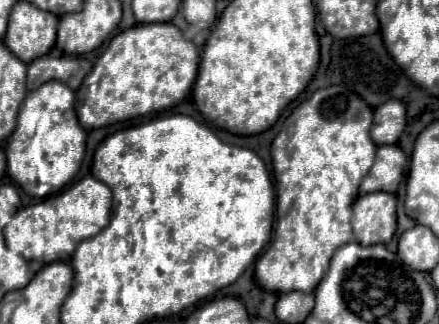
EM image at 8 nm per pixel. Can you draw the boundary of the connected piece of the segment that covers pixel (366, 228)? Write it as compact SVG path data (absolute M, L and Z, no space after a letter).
M377 191L361 195L353 205L353 235L361 245L389 243L397 229L395 195Z

